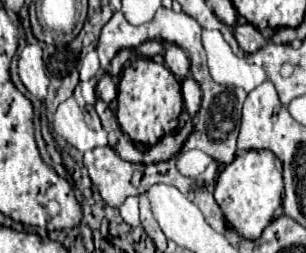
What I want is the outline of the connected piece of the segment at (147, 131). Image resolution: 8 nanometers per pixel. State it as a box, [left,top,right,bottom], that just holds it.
[117,56,183,146]

